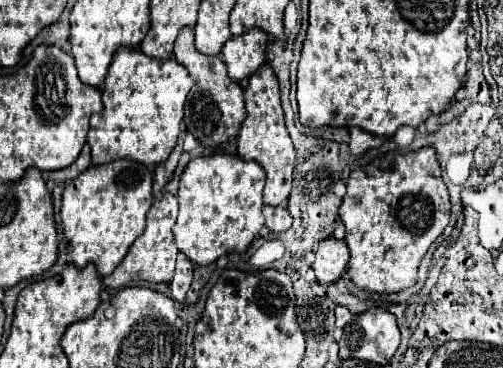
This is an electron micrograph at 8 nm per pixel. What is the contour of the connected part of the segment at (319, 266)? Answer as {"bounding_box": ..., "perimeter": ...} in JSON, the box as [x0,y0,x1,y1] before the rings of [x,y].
{"bounding_box":[312,236,348,284],"perimeter":[[[334,236],[322,240],[316,248],[316,260],[312,264],[316,278],[320,284],[330,284],[342,278],[348,266],[348,246],[344,240],[336,240]]]}

